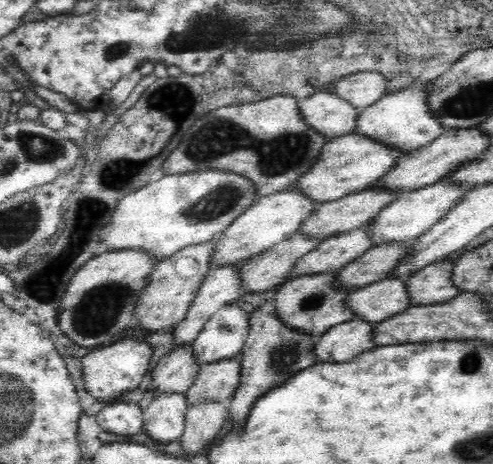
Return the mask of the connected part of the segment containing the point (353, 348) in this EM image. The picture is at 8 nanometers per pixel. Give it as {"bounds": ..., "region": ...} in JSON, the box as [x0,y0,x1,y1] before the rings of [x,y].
{"bounds":[315,319,374,363],"region":[[[354,319],[329,328],[315,344],[315,358],[320,363],[344,363],[370,350],[374,323]]]}

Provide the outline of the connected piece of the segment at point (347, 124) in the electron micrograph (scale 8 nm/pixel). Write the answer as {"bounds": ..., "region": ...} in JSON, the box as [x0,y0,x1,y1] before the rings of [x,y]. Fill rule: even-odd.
{"bounds":[297,92,360,139],"region":[[[316,92],[297,102],[300,119],[328,139],[351,134],[360,111],[332,92]]]}

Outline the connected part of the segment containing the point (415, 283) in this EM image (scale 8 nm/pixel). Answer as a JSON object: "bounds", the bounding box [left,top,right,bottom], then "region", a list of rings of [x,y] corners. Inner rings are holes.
{"bounds":[405,260,460,306],"region":[[[438,260],[437,263],[405,278],[408,302],[411,306],[436,306],[456,298],[460,291],[451,282],[454,264],[452,260]]]}

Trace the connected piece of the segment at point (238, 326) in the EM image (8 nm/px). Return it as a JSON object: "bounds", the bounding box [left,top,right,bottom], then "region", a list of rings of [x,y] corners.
{"bounds":[191,303,249,366],"region":[[[239,303],[221,306],[191,344],[199,366],[231,360],[241,354],[249,335],[249,313]]]}

